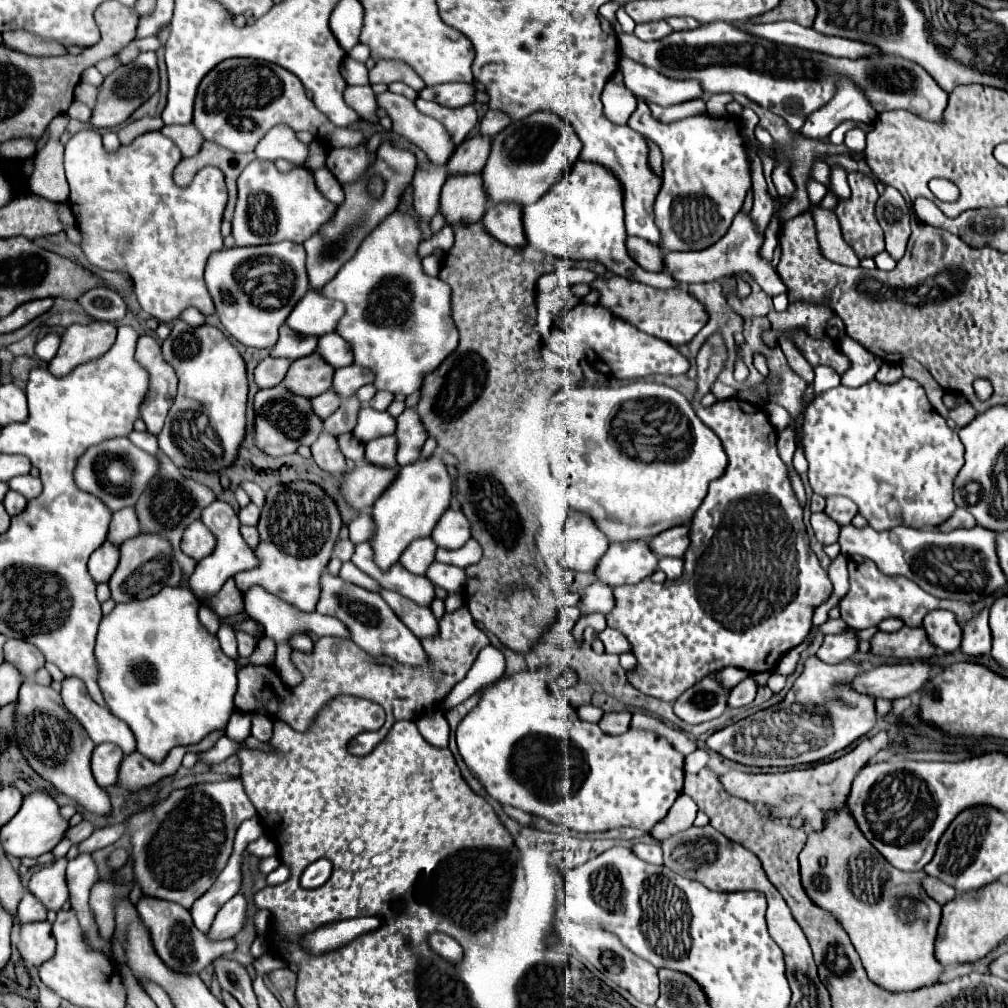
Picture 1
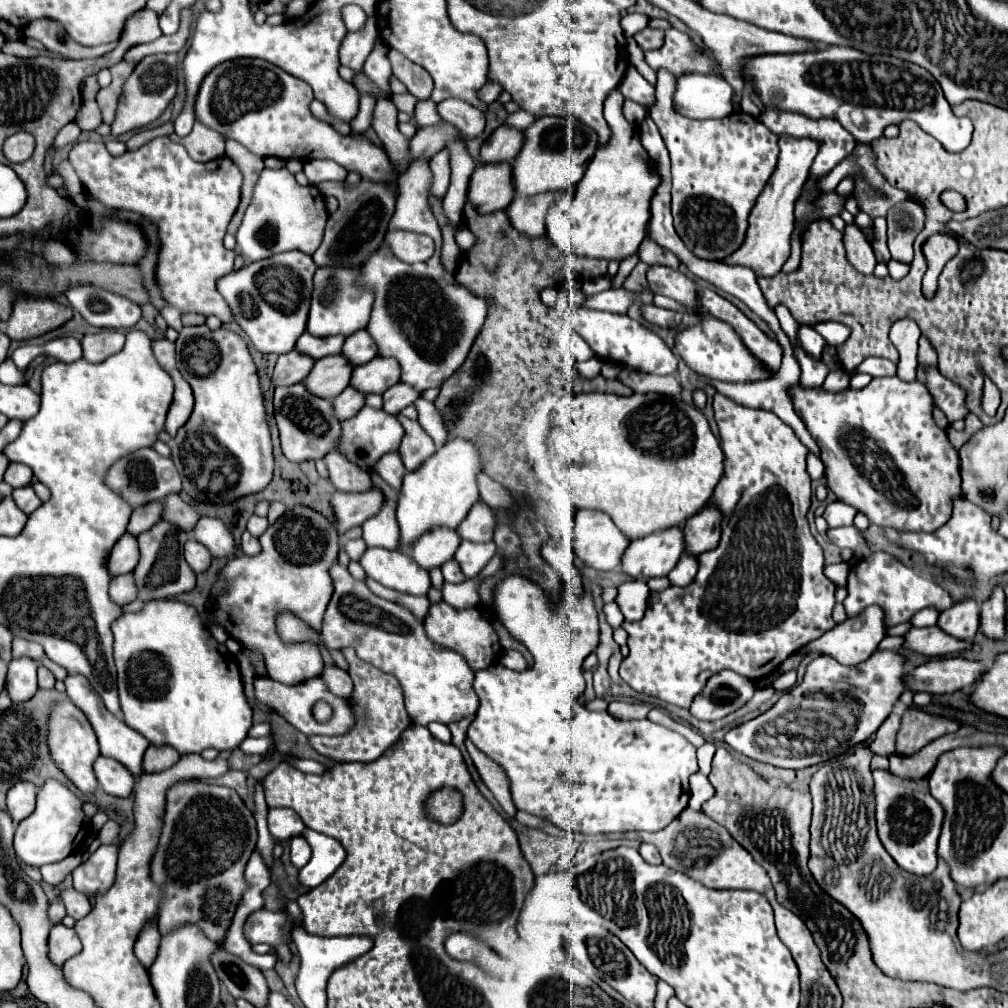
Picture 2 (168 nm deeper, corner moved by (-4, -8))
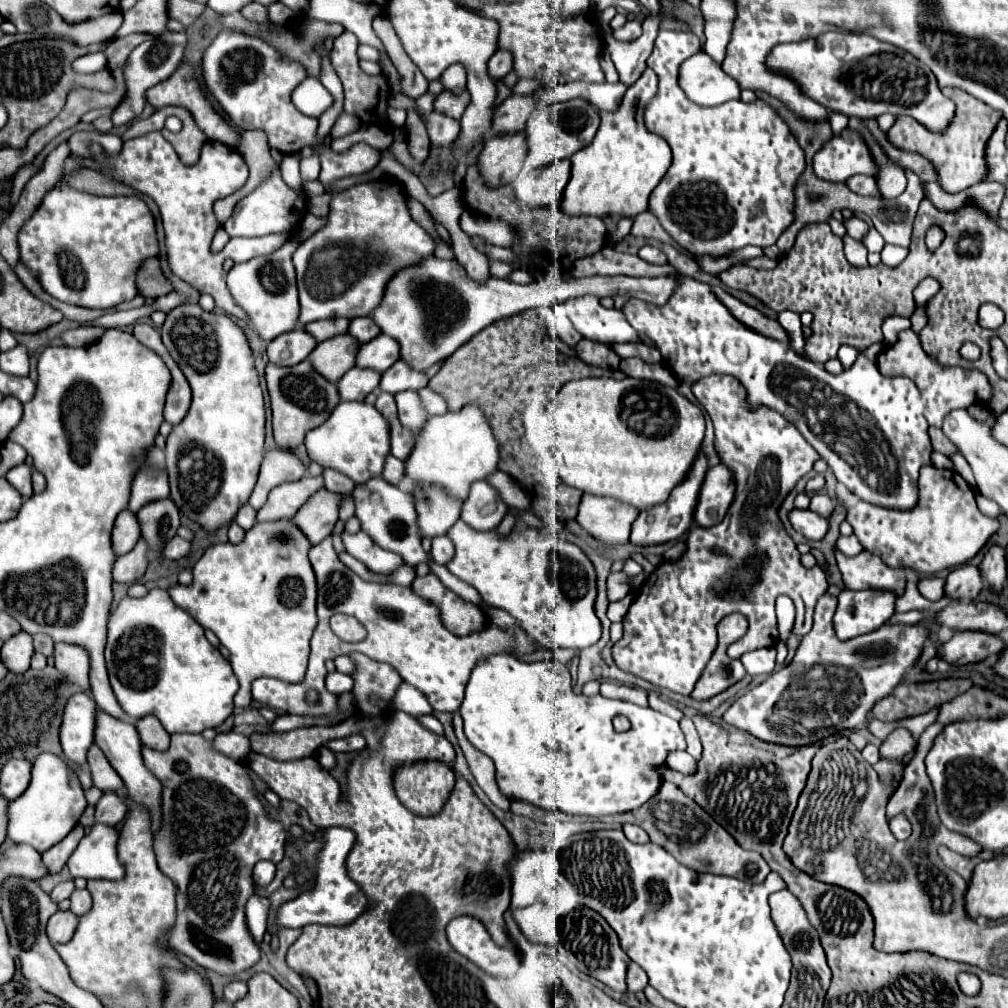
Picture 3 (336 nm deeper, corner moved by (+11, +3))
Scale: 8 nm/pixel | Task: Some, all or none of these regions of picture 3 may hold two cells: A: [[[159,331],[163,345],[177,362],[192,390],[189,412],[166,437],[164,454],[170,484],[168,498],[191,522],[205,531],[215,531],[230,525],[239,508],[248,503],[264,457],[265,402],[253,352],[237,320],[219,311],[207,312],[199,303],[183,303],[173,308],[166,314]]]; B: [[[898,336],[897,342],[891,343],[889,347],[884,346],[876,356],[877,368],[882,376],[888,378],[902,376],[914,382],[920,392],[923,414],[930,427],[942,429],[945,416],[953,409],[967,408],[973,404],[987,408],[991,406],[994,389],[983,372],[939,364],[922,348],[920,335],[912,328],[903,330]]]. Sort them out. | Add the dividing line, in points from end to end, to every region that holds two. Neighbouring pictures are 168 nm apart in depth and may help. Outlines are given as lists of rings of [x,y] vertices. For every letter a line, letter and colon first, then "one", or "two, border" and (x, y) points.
A: one
B: one

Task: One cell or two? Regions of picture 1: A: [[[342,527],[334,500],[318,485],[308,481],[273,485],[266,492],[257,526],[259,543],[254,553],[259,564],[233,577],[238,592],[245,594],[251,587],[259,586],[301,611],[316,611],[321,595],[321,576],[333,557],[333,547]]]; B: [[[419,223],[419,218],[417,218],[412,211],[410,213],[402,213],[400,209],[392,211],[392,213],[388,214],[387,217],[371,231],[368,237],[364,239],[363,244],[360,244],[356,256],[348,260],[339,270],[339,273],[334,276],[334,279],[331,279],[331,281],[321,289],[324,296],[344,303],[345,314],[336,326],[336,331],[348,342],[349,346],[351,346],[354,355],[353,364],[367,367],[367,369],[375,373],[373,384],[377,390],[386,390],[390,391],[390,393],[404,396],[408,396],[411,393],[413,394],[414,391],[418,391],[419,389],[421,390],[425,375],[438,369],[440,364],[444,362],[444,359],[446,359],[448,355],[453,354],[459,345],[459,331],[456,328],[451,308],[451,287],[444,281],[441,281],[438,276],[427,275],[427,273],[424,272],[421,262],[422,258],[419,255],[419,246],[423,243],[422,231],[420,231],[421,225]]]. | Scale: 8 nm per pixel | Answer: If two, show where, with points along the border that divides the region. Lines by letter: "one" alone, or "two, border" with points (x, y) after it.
A: one
B: one

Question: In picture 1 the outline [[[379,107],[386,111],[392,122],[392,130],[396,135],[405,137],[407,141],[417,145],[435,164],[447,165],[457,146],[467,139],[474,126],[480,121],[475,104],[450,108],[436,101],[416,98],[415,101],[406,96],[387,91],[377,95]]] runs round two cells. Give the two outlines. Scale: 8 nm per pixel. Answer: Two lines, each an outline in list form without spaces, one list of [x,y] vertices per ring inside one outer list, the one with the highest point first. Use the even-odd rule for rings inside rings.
[[[386,90],[386,92],[377,95],[377,103],[391,119],[393,133],[401,135],[410,143],[417,145],[427,155],[429,161],[433,161],[435,164],[448,164],[450,157],[457,149],[457,145],[452,141],[449,131],[440,124],[440,121],[421,113],[417,109],[415,101],[407,99],[404,95],[393,93],[393,91]]]
[[[416,98],[415,104],[421,113],[440,121],[440,124],[449,131],[452,141],[457,146],[467,139],[469,133],[475,128],[474,126],[480,121],[475,104],[450,108],[436,101],[422,98]]]

